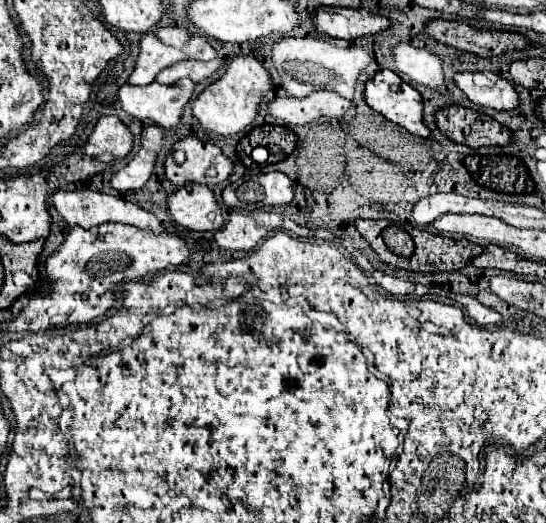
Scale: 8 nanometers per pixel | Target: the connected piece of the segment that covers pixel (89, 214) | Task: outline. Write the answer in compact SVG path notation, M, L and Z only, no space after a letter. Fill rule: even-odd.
M75 189L75 191L57 191L53 193L53 203L57 207L57 211L63 215L63 219L75 227L83 227L83 229L91 229L91 227L99 227L103 223L125 223L125 225L135 225L135 227L145 227L151 229L153 233L161 233L161 221L145 211L143 207L125 201L121 197L113 197L113 195L105 195L99 191L91 191L91 189Z

